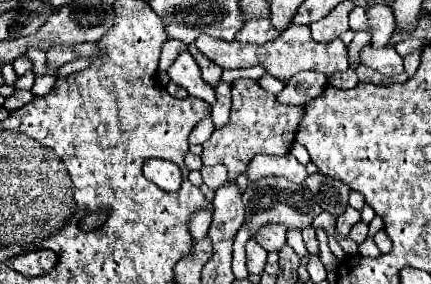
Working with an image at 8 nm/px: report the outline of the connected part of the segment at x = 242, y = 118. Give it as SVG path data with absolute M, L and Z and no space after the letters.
M237 79L231 83L233 89L233 105L231 105L231 119L225 127L215 129L213 135L203 143L203 165L217 165L223 163L229 169L229 181L235 183L237 175L243 173L249 161L257 153L265 155L285 155L293 141L303 119L303 105L283 105L277 101L273 93L267 93L259 81L255 79Z

